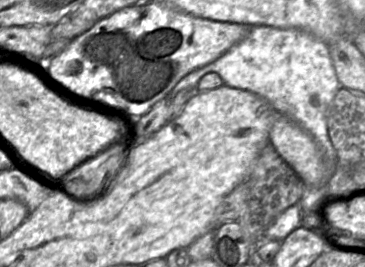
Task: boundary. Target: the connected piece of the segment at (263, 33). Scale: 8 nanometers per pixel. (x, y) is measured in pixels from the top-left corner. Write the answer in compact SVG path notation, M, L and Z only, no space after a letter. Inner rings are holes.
M253 26L243 40L217 60L184 76L168 97L173 99L183 89L197 89L201 78L211 72L219 74L224 85L247 90L263 97L275 111L297 122L310 133L325 152L326 180L331 179L335 166L337 168L337 153L328 134L326 110L341 85L336 76L328 44L297 28L279 29L270 26Z

